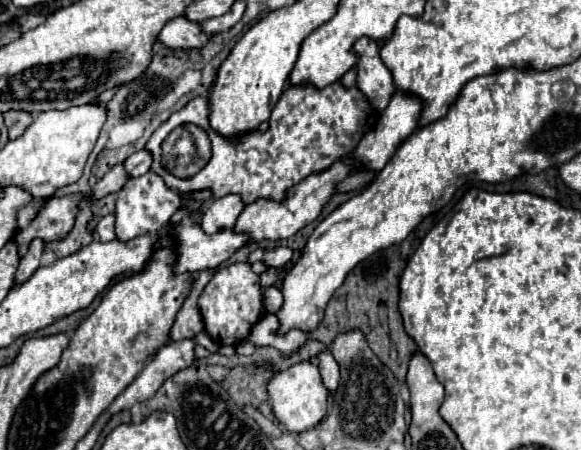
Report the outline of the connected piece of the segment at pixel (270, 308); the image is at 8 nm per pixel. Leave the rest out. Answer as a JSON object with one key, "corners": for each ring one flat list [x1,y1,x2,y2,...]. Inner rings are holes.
{"corners":[[262,287,260,293,262,293,264,309,268,313,274,313,274,311,280,309,280,305,282,305,282,293,280,293,280,289,276,289,276,287]]}

